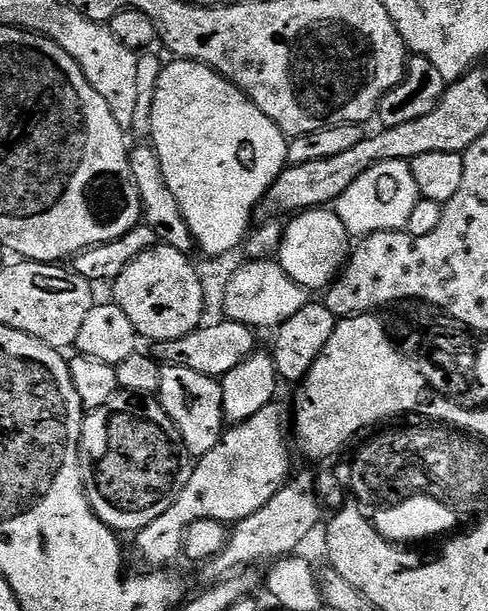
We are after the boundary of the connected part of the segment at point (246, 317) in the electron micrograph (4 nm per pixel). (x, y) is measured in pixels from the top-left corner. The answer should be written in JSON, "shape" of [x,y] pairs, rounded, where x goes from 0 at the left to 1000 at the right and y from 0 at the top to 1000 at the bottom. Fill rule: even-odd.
{"shape":[[[506,426],[480,447],[463,473],[457,517],[469,525],[500,529],[518,538],[564,538],[629,498],[629,475],[607,465],[568,426]]]}

